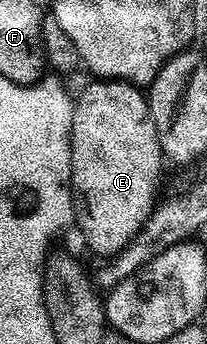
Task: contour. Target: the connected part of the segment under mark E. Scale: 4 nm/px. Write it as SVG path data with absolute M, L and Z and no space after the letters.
M93 79L90 82L90 85L81 94L76 94L73 103L73 122L71 123L71 135L69 136L69 142L71 143L71 179L69 184L73 187L73 216L76 228L81 228L81 233L85 236L86 243L95 252L102 253L102 258L109 259L128 247L129 242L137 236L137 232L145 226L145 220L153 214L153 210L159 201L157 184L161 181L163 154L155 131L155 123L151 119L149 98L138 86L131 85L128 81L111 81L108 79Z

